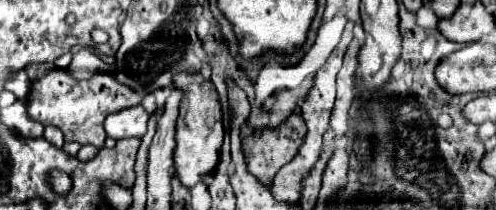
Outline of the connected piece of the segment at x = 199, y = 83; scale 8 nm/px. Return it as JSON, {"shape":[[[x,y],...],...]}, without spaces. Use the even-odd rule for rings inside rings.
{"shape":[[[180,73],[174,79],[174,87],[184,93],[180,105],[180,117],[176,123],[176,151],[174,151],[174,173],[184,183],[184,187],[192,189],[202,183],[220,161],[220,147],[224,137],[222,127],[222,111],[218,103],[216,89],[202,77],[194,73]]]}

